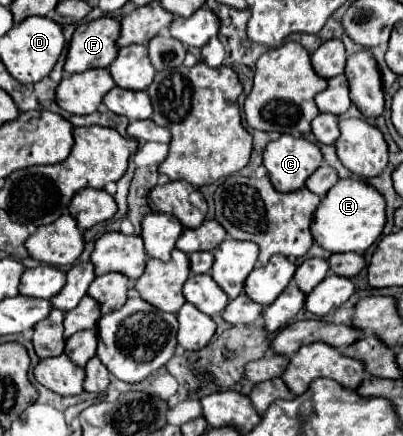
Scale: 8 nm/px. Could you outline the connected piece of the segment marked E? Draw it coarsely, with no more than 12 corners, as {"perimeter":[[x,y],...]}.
{"perimeter":[[341,179],[311,223],[331,253],[365,253],[387,223],[385,197]]}

